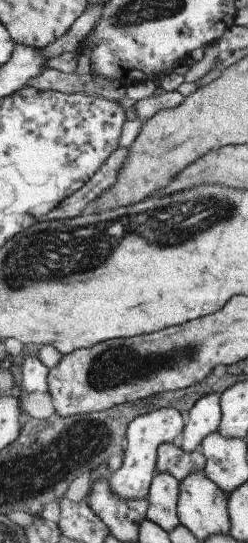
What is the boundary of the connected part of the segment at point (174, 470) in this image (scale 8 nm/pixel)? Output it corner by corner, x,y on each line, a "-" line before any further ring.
170,442
157,447
156,473
169,473
177,482
191,471
202,470
204,464
205,457
200,448
196,448
192,453
186,453
179,445
176,446

